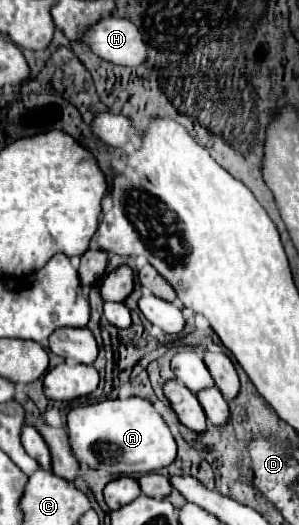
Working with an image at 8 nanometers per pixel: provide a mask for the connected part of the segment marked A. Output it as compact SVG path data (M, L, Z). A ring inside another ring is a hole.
M140 397L78 405L70 409L66 429L74 457L80 463L86 463L92 469L102 469L110 475L144 475L168 467L176 459L176 441L168 425L154 405Z

